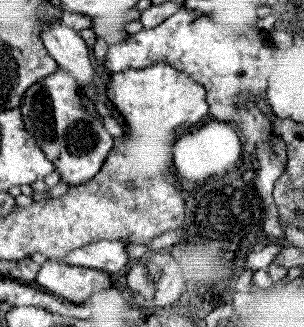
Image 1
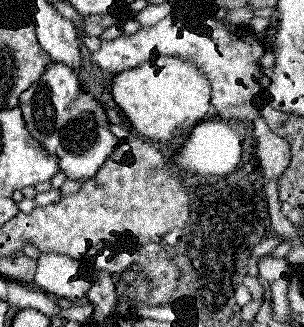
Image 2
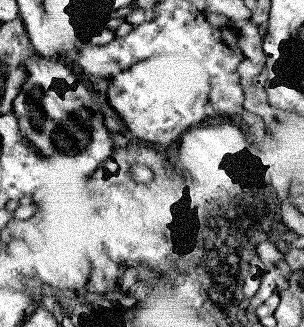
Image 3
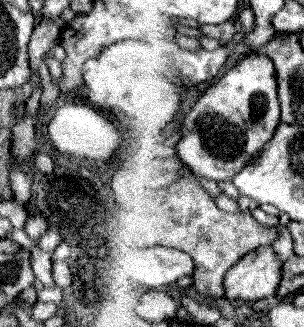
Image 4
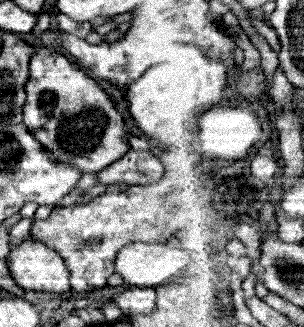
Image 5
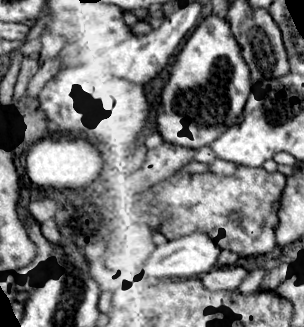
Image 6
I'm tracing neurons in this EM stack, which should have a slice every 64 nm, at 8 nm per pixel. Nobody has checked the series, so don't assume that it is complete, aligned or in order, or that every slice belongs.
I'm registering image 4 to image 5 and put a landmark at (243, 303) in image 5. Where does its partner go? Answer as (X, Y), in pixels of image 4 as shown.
(60, 301)

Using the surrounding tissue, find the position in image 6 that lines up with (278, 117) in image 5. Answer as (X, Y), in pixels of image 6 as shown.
(18, 166)

